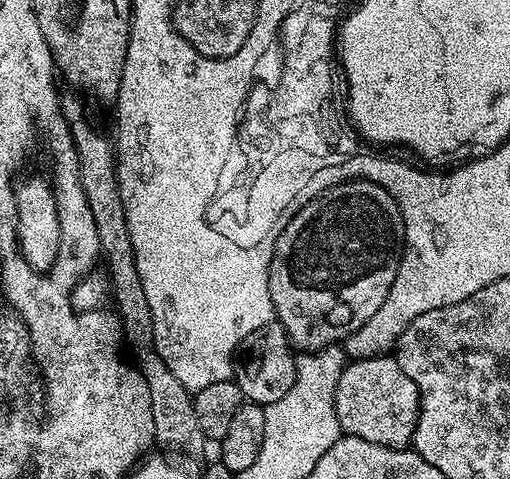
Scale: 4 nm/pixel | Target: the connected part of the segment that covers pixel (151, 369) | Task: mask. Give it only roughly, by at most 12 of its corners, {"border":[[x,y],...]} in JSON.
{"border":[[60,96],[112,302],[151,393],[153,438],[189,459],[207,440],[193,395],[153,348],[114,140]]}

